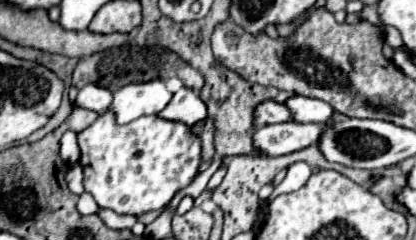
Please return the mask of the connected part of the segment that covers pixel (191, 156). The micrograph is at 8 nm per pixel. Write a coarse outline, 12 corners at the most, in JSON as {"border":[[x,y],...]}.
{"border":[[111,108],[77,134],[99,208],[163,210],[199,176],[201,136]]}

